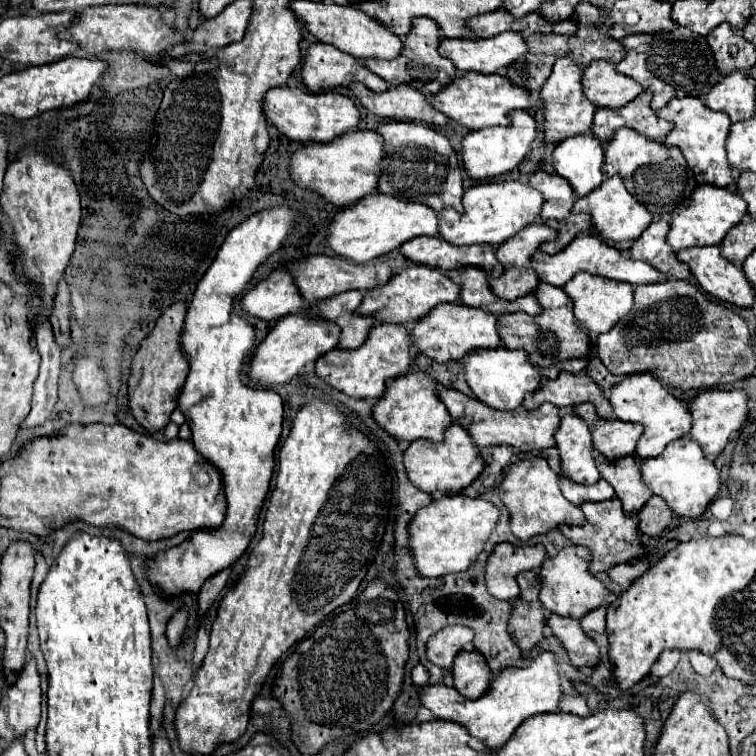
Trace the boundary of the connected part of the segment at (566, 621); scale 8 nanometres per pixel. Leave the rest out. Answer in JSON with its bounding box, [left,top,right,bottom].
[547,615,599,667]

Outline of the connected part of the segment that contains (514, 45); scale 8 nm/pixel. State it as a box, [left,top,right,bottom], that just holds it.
[441,33,527,73]

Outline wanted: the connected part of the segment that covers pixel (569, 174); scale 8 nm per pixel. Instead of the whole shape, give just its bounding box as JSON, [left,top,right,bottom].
[553,135,603,197]

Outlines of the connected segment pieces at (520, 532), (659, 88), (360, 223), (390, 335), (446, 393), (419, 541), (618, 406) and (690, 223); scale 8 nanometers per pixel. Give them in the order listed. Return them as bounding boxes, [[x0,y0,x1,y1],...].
[[497,457,585,541],[617,27,721,109],[327,193,437,263],[315,323,413,399],[439,389,559,451],[407,495,499,577],[609,373,691,459],[667,185,747,251]]

